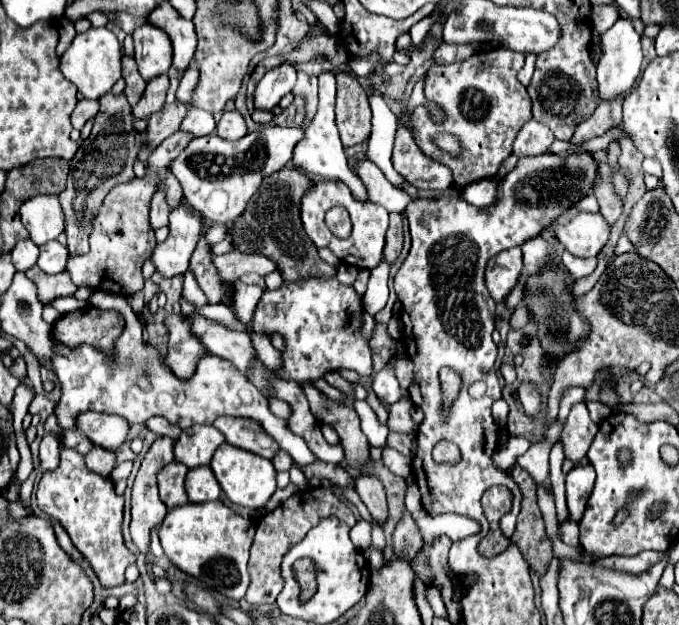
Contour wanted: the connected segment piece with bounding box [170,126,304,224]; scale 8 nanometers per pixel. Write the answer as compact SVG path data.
M260 126L238 142L222 140L218 134L200 136L170 164L170 172L178 178L188 206L214 224L232 222L232 218L238 218L244 212L244 206L256 194L260 182L288 164L294 146L302 138L304 130L300 126Z

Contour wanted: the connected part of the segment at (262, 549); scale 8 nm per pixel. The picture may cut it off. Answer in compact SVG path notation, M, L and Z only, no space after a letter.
M322 488L298 490L286 502L282 502L276 510L272 510L270 514L264 514L260 518L260 522L256 526L256 536L254 536L254 542L250 548L250 560L248 560L250 586L244 596L246 602L250 602L254 606L276 602L276 596L284 588L284 580L280 574L280 564L282 564L284 554L288 554L288 550L294 544L298 544L308 534L308 530L318 524L318 520L328 518L328 516L336 516L336 518L344 520L348 526L356 524L356 518L352 514L352 510L346 506L346 502L334 490L322 490Z

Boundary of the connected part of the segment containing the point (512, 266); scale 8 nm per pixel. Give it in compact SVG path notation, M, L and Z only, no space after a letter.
M508 248L488 260L486 286L496 302L504 302L520 278L522 254L520 248Z

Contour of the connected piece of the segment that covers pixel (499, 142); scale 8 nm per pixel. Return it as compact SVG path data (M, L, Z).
M504 46L494 50L480 50L472 54L468 60L456 64L432 64L424 80L424 94L428 100L440 104L446 110L448 120L442 128L460 140L462 150L458 156L452 156L434 144L436 124L430 120L428 112L422 106L418 106L412 116L416 144L422 148L426 156L434 158L436 162L452 170L456 188L464 188L470 182L482 178L492 178L498 172L502 160L510 156L512 142L518 130L532 118L532 104L528 92L516 78L522 66L524 54L508 50Z

